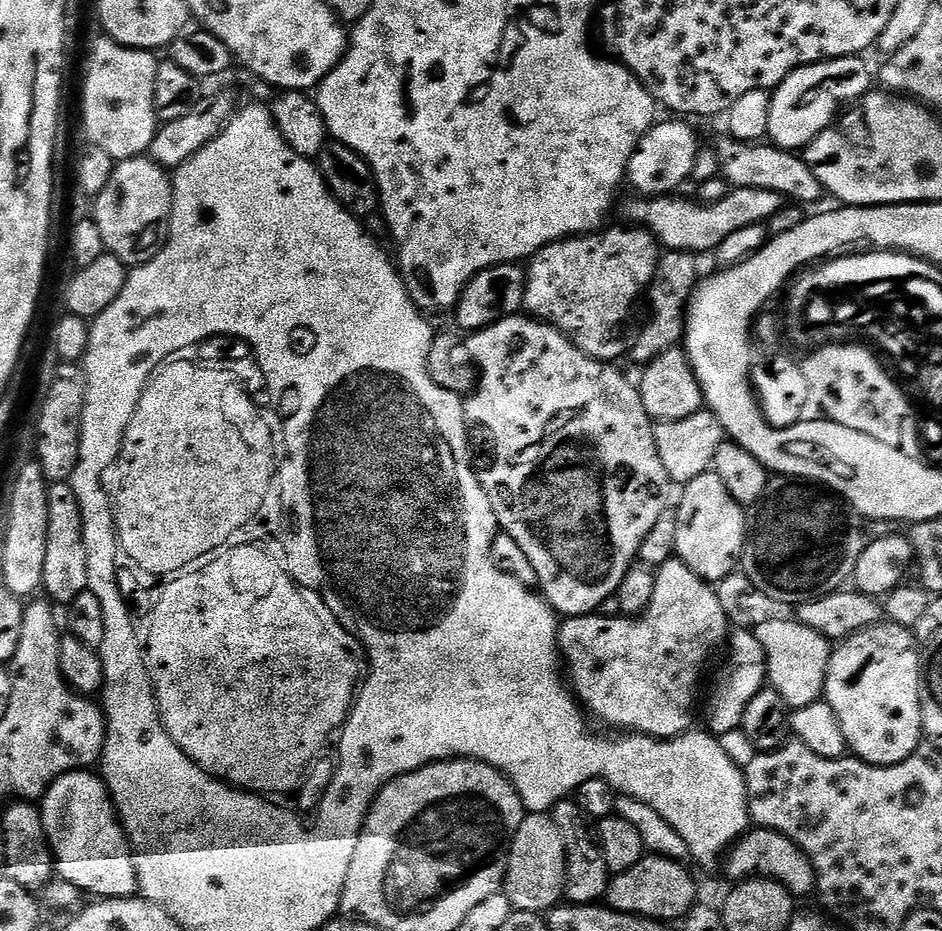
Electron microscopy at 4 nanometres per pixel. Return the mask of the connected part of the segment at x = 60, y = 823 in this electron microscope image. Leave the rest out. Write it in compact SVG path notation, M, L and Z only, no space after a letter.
M77 770L59 776L48 788L39 805L40 817L48 835L48 845L58 865L59 877L83 893L93 892L96 898L132 898L137 895L140 878L136 869L134 849L120 823L116 805L103 779L92 770Z

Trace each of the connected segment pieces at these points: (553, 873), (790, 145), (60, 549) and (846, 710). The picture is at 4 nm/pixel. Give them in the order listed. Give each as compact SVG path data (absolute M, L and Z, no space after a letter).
M548 814L525 815L522 826L512 839L512 849L508 852L508 872L504 876L503 891L510 898L513 909L518 912L547 914L565 899L564 883L566 882L566 846L560 828Z
M843 56L841 60L822 60L818 64L794 69L770 96L768 136L771 143L778 148L803 150L823 132L829 131L841 109L867 96L873 87L872 76L862 61Z
M68 482L53 483L48 489L48 534L42 588L45 593L49 592L47 595L57 605L69 604L69 606L75 605L76 599L82 593L89 591L84 519L76 491Z
M881 622L873 628L855 632L833 651L828 663L823 699L832 707L834 714L838 714L842 734L846 734L853 757L876 765L900 764L920 747L925 735L925 705L922 700L920 704L922 664L920 668L920 652L916 647L918 641L909 629L891 622Z

